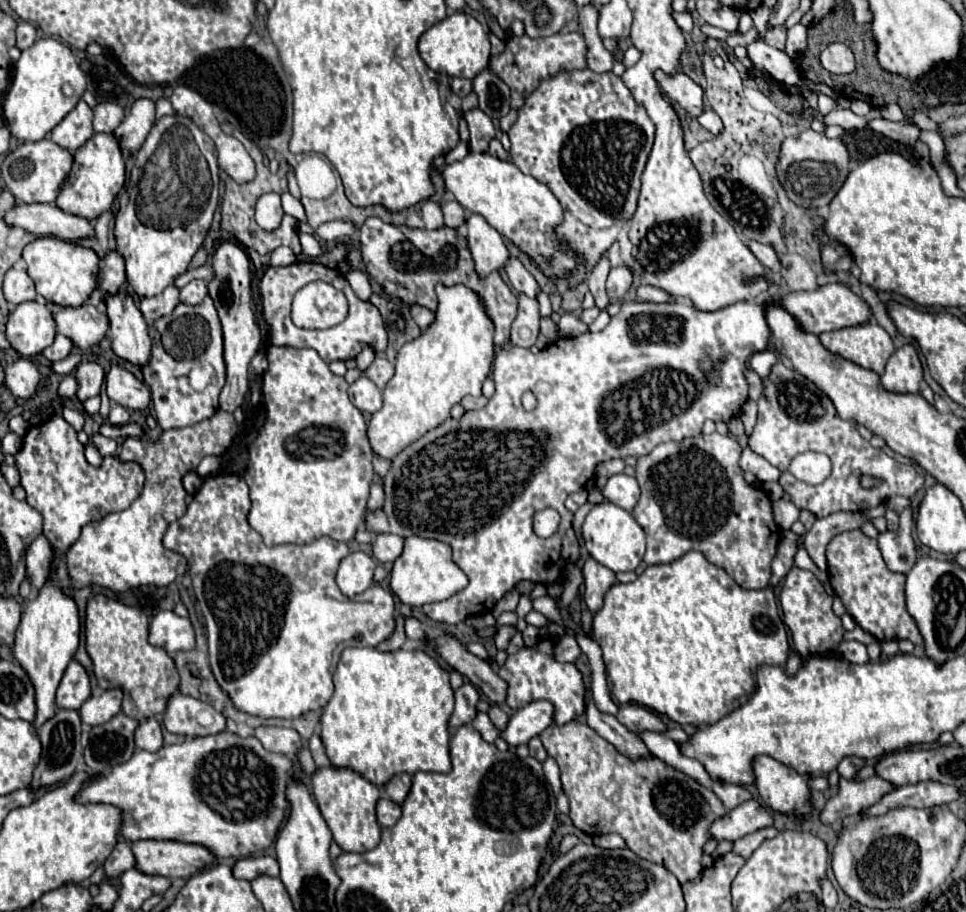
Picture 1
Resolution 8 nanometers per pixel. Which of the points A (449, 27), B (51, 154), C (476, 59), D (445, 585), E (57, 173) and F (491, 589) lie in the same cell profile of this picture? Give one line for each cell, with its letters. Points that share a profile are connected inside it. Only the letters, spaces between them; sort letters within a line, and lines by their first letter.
A C
B E
D
F

